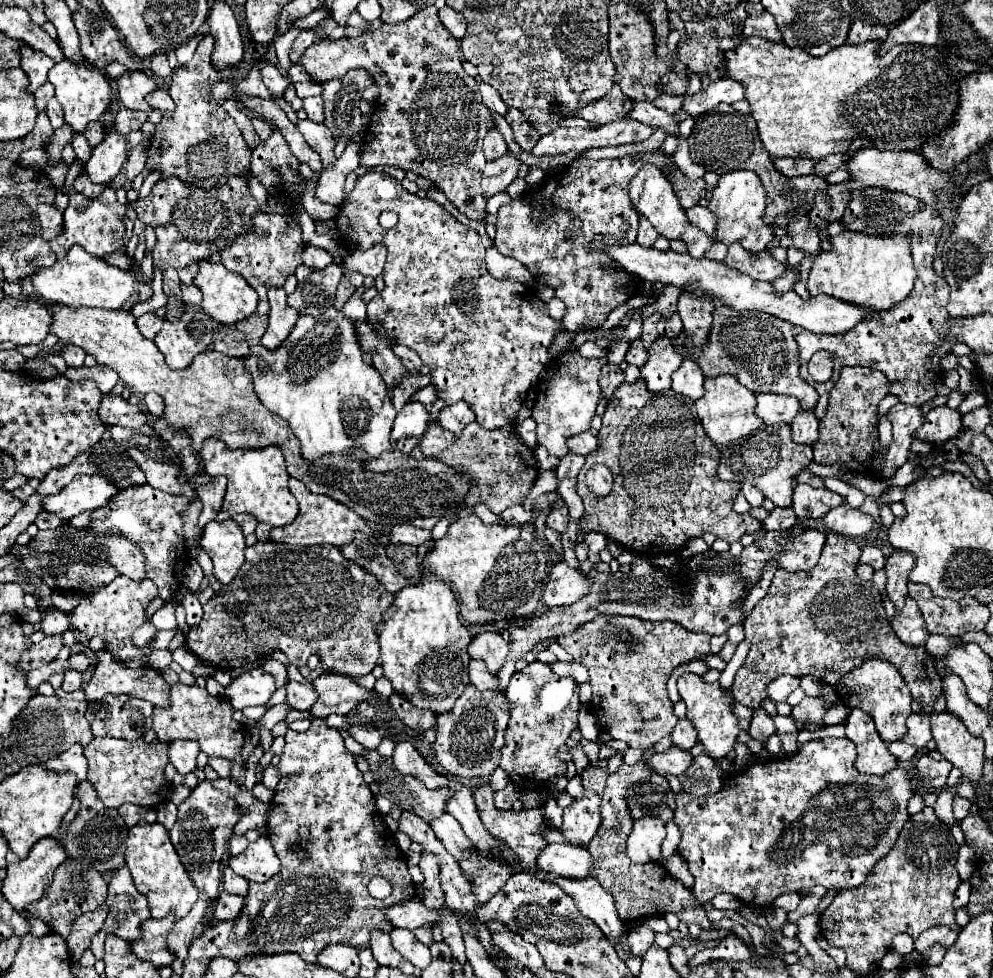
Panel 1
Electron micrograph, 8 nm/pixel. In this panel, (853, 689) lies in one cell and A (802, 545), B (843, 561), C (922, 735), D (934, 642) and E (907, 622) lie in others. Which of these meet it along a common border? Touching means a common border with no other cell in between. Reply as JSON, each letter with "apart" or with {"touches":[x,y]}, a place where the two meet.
{"A":"apart","B":{"touches":[882,660]},"C":{"touches":[906,726]},"D":"apart","E":"apart"}

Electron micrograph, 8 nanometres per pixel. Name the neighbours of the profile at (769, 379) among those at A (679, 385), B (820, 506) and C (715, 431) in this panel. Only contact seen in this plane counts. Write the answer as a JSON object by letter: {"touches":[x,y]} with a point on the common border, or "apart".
{"A":{"touches":[698,364]},"B":"apart","C":{"touches":[736,378]}}

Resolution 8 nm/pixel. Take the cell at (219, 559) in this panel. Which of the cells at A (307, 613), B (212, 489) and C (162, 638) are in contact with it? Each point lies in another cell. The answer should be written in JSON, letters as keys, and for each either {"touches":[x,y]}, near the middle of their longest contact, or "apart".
{"A":{"touches":[239,568]},"B":{"touches":[208,522]},"C":"apart"}

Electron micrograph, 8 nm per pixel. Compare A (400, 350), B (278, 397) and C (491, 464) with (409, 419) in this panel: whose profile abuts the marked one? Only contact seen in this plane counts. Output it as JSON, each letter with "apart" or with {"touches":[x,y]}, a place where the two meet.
{"A":"apart","B":{"touches":[391,428]},"C":"apart"}

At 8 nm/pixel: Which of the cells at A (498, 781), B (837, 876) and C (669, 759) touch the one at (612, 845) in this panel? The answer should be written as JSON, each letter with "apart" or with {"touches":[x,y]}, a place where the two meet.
{"A":"apart","B":{"touches":[695,898]},"C":{"touches":[648,767]}}

